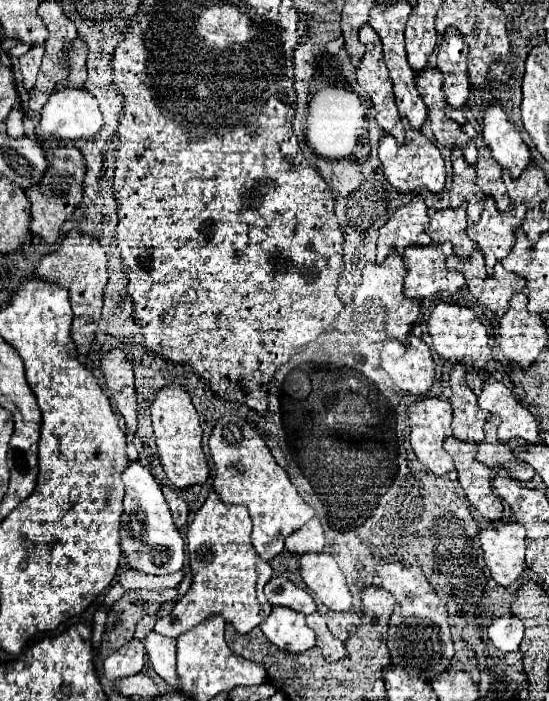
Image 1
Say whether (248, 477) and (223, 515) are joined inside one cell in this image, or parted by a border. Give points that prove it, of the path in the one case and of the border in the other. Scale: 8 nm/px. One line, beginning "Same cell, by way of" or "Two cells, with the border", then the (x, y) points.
Two cells, with the border (212, 490), (220, 497), (224, 504), (242, 505), (245, 509), (248, 509), (253, 526), (251, 543), (258, 556), (263, 559)

